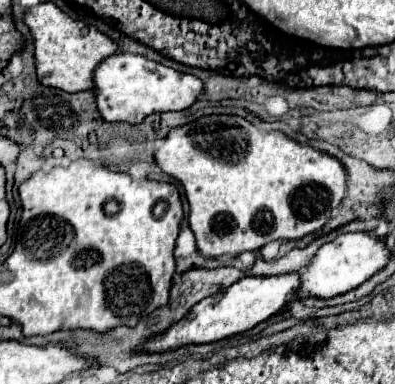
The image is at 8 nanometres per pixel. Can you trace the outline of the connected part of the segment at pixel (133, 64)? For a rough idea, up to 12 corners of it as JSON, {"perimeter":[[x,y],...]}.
{"perimeter":[[119,52],[95,70],[107,122],[187,110],[197,76]]}

